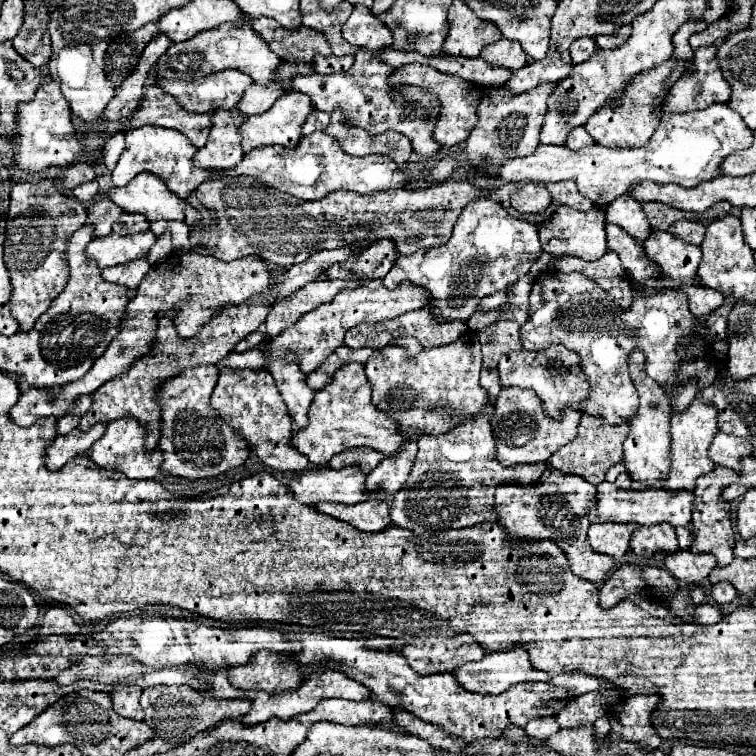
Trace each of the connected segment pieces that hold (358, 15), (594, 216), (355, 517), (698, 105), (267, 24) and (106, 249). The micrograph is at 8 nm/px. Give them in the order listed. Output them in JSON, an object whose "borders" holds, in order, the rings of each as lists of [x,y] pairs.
{"borders":[[[[354,6],[354,12],[342,26],[342,36],[352,46],[362,46],[372,52],[392,48],[392,32],[366,6]]],[[[560,206],[552,220],[548,220],[540,228],[540,242],[542,250],[552,254],[554,258],[562,256],[576,256],[582,260],[598,260],[608,252],[606,244],[606,232],[604,232],[604,212],[600,208],[590,208],[586,212],[578,212],[570,206]]],[[[368,500],[364,504],[318,504],[316,506],[320,512],[342,520],[362,532],[382,532],[384,528],[388,528],[392,524],[390,520],[390,506],[386,502],[376,502],[376,500]]],[[[706,46],[706,48],[698,48],[694,50],[692,56],[692,66],[688,68],[686,74],[680,76],[680,80],[670,88],[666,100],[662,102],[662,110],[664,112],[694,112],[694,110],[702,110],[714,102],[728,102],[732,88],[726,84],[718,58],[716,58],[718,46]]],[[[258,18],[258,20],[252,20],[252,22],[254,22],[256,32],[258,32],[274,50],[282,50],[282,52],[278,52],[278,54],[288,54],[286,58],[282,58],[282,60],[286,60],[286,62],[312,62],[314,54],[324,54],[324,56],[330,56],[330,54],[332,54],[328,42],[326,42],[324,36],[322,36],[320,32],[316,32],[316,30],[298,28],[298,30],[294,30],[294,32],[286,32],[286,30],[284,30],[280,24],[276,24],[276,20],[272,20],[272,18]]],[[[152,230],[130,234],[130,236],[120,236],[116,232],[110,232],[104,238],[94,238],[88,244],[86,254],[94,258],[100,268],[110,268],[148,254],[154,242],[156,236],[152,234]]]]}

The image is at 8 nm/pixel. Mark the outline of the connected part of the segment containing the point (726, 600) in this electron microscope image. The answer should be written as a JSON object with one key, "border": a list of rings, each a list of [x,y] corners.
{"border":[[[718,582],[718,584],[712,586],[710,596],[712,596],[712,600],[714,600],[716,604],[726,606],[726,604],[732,604],[732,602],[736,600],[738,592],[736,592],[736,588],[734,588],[730,582]]]}

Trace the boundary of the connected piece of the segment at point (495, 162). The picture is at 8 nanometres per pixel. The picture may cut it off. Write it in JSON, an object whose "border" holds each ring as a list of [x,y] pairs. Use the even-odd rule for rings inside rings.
{"border":[[[542,84],[532,92],[508,96],[508,92],[500,92],[500,88],[490,88],[478,106],[478,124],[464,144],[468,162],[472,166],[480,166],[482,160],[486,160],[488,170],[494,174],[504,164],[504,160],[532,154],[540,144],[538,134],[544,122],[546,100],[554,90],[556,84]]]}

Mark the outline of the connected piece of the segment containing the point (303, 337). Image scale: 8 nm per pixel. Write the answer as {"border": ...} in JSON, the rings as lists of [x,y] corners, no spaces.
{"border":[[[368,280],[368,284],[354,288],[354,290],[338,292],[332,302],[322,304],[320,308],[304,314],[292,328],[286,328],[280,336],[270,338],[268,348],[258,346],[248,352],[230,352],[224,360],[220,360],[220,364],[216,364],[216,368],[224,370],[228,366],[230,370],[242,370],[242,368],[264,370],[266,356],[284,356],[288,352],[296,352],[300,358],[302,372],[310,374],[316,368],[320,368],[320,364],[326,360],[326,356],[330,356],[336,348],[340,348],[344,344],[344,334],[350,328],[354,328],[356,324],[360,324],[360,322],[376,324],[376,322],[384,322],[384,320],[396,318],[396,316],[412,312],[412,310],[420,310],[420,308],[430,310],[430,304],[432,302],[430,302],[428,292],[414,284],[402,284],[396,290],[388,290],[382,286],[380,280]]]}

